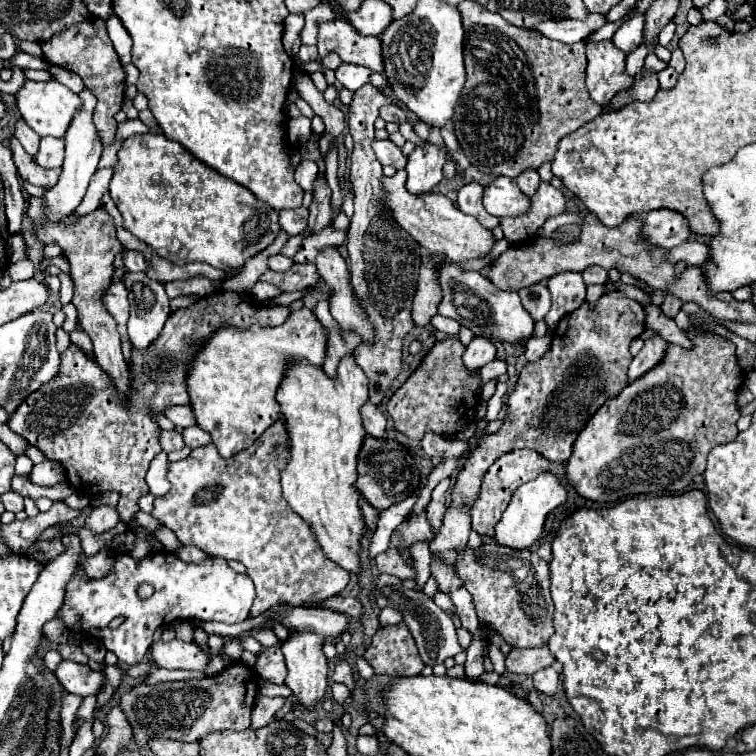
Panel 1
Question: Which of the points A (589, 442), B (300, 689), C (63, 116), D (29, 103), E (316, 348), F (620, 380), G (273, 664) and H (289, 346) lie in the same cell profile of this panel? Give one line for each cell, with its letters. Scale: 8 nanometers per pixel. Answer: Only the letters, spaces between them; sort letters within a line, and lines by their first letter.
A
B
C D
E H
F
G

